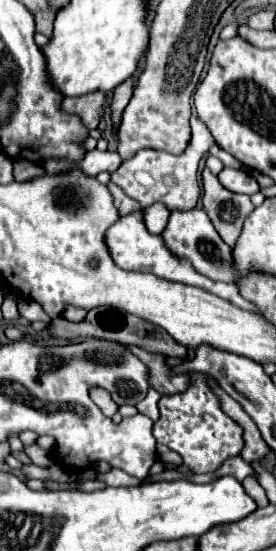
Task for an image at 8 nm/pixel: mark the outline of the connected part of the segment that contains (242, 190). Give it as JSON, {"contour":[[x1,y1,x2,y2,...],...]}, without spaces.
{"contour":[[224,168,220,174,218,174,218,180,222,182,224,188,228,188,230,192,236,192,236,194,256,194,260,190,258,182,244,170,236,170,236,168]]}

